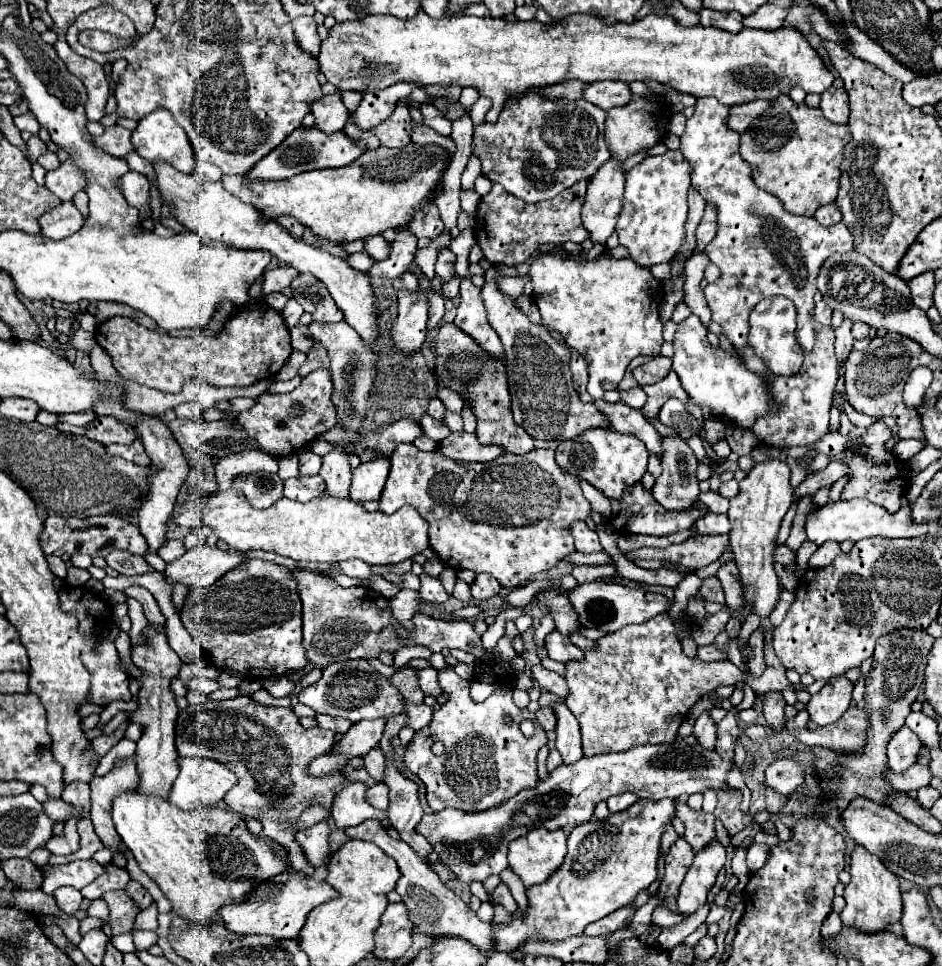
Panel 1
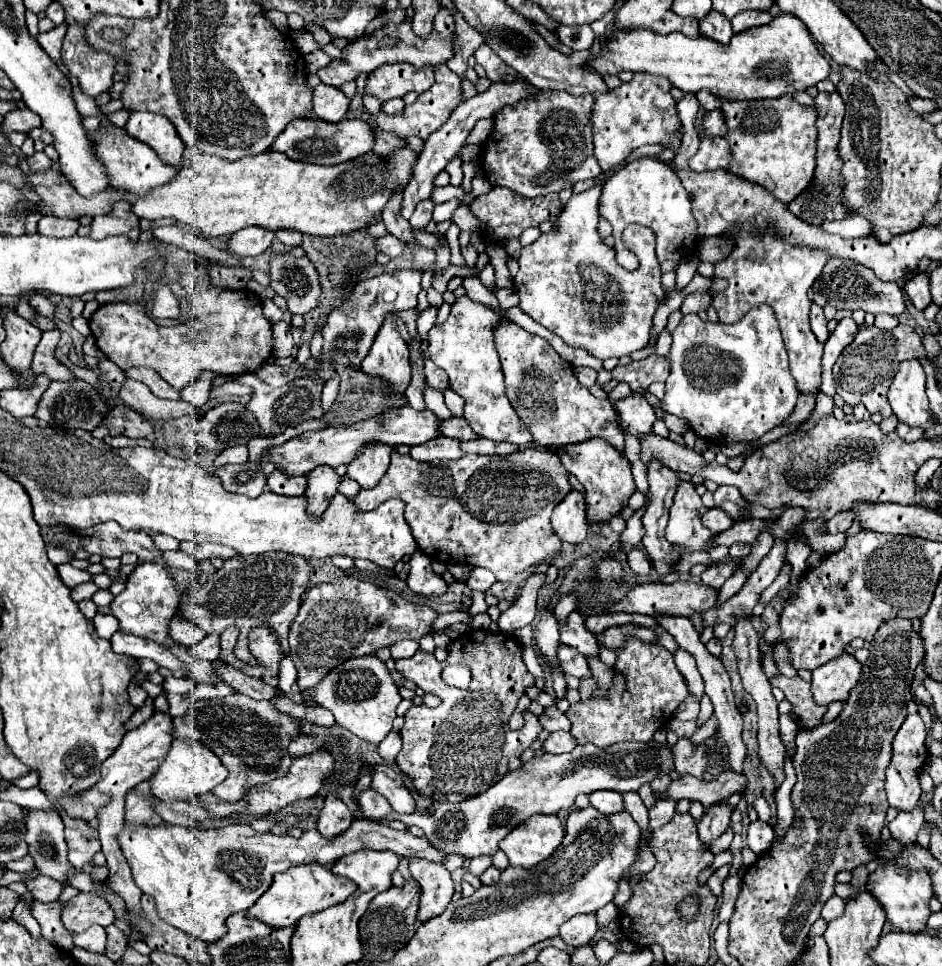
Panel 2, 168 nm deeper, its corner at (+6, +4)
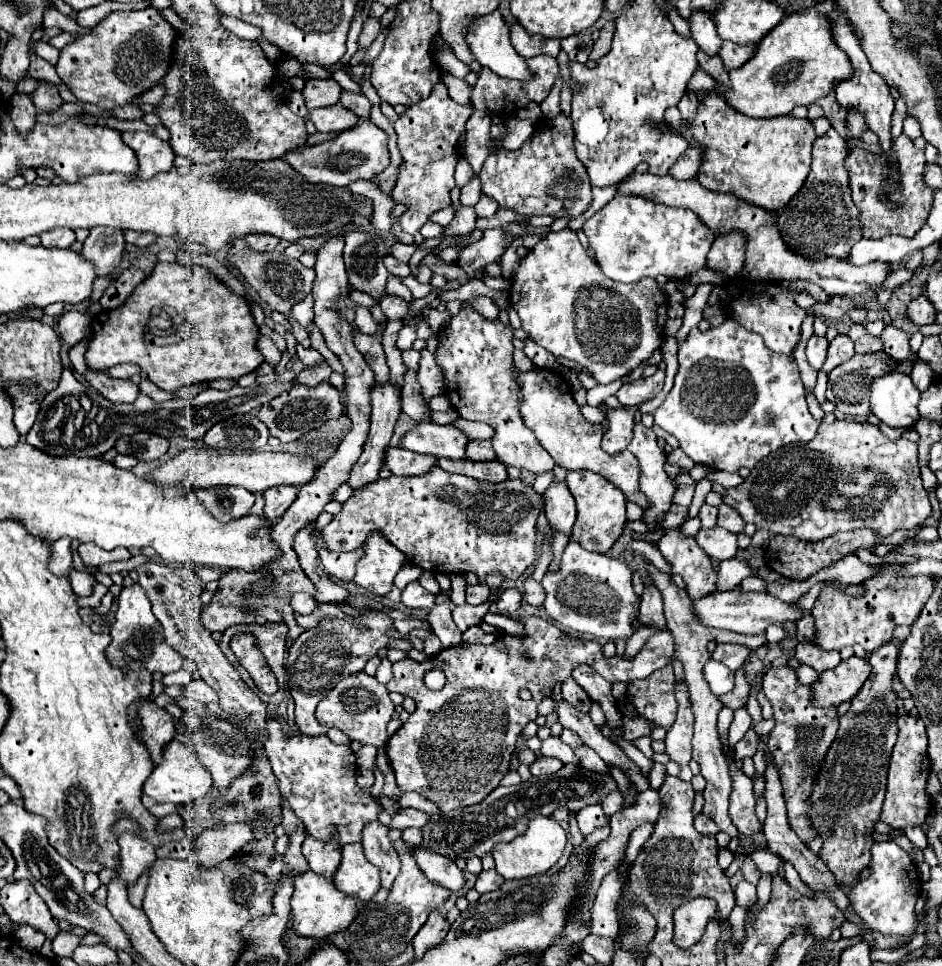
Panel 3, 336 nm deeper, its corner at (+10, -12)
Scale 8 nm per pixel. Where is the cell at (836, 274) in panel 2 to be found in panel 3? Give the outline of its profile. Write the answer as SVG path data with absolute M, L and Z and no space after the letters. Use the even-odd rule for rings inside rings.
M832 296L832 300L830 300L828 304L816 304L816 306L808 308L806 312L808 312L808 314L822 314L822 316L826 316L826 318L836 320L836 318L840 318L842 314L846 314L846 312L852 310L852 308L854 308L852 302L848 302L848 300L840 298L840 296Z

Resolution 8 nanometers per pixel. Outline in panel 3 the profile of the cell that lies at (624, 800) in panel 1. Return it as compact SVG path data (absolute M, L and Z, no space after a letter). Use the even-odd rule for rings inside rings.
M598 804L582 808L576 814L576 820L578 820L578 828L580 828L582 836L592 834L596 828L600 828L600 826L604 826L608 822L608 818L604 816L604 812L602 812L602 808Z

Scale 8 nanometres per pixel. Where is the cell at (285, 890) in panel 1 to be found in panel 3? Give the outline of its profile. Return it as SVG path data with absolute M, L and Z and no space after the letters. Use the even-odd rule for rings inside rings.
M306 872L298 876L294 882L294 896L292 896L292 914L288 926L294 928L300 936L310 938L326 938L340 930L346 930L358 912L358 900L354 896L346 896L334 888L332 880L326 880L314 872Z

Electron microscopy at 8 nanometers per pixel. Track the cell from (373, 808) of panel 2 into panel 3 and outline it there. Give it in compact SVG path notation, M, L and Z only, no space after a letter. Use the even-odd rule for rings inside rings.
M380 822L366 824L362 832L362 846L366 858L380 870L382 888L390 890L400 872L400 860L388 838L388 828Z

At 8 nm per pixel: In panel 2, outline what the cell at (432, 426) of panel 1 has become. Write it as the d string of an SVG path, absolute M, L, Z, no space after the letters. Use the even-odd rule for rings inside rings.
M448 418L442 422L442 436L450 436L450 438L458 438L458 440L472 440L476 438L476 434L472 432L472 428L466 424L464 418Z

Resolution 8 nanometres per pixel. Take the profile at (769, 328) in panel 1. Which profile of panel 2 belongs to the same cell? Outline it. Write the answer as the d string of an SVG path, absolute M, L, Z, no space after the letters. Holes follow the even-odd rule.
M766 304L752 308L738 324L712 324L702 322L698 314L686 314L678 328L672 332L672 348L668 354L672 372L666 380L666 394L662 398L662 408L688 420L690 428L700 436L712 440L712 444L732 444L732 442L754 442L762 438L768 430L776 428L784 418L788 418L798 400L796 382L788 372L788 354L778 328L774 310Z

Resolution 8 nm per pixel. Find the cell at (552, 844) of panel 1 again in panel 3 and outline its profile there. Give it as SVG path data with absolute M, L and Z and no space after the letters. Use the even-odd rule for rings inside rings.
M538 816L538 818L530 820L530 824L526 826L526 832L522 832L522 836L516 836L514 840L510 840L506 844L498 844L498 848L494 848L492 856L496 862L496 872L500 876L504 876L506 880L544 874L560 860L564 846L566 846L566 832L562 830L562 826L552 818Z

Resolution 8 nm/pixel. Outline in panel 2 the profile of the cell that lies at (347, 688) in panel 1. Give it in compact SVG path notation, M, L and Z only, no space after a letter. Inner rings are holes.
M362 656L352 658L340 664L338 668L330 670L314 688L300 690L302 700L312 700L324 708L328 708L336 724L350 730L358 738L380 744L386 734L392 730L392 720L396 718L396 706L400 704L402 696L396 688L396 684L390 678L390 672L384 662L380 662L376 656Z

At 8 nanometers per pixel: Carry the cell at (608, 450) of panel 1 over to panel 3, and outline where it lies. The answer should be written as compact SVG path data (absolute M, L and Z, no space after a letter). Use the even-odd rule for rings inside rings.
M590 470L568 472L566 484L568 484L568 488L576 500L576 508L578 508L578 516L576 516L570 538L590 552L598 552L598 554L608 552L612 548L612 544L620 538L624 524L626 524L626 496L622 494L622 490L618 490L606 478L590 472Z

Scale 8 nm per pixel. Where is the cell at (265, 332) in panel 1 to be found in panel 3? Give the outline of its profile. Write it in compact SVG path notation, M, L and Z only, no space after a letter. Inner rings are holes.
M156 262L152 274L140 282L134 292L128 296L128 300L114 308L114 310L104 310L92 318L92 340L86 352L86 364L96 370L108 370L116 364L122 362L132 362L138 364L146 378L154 382L158 388L166 392L178 392L182 386L194 384L194 382L212 382L218 378L234 378L238 380L240 376L254 372L262 362L264 356L256 348L256 338L260 336L260 330L250 314L250 306L244 296L234 294L224 282L216 278L214 272L210 272L204 266L182 266L180 262L168 264L168 262ZM152 306L171 306L178 311L183 319L183 323L192 322L192 332L188 338L179 340L178 344L172 346L150 346L144 344L144 328L148 324Z

